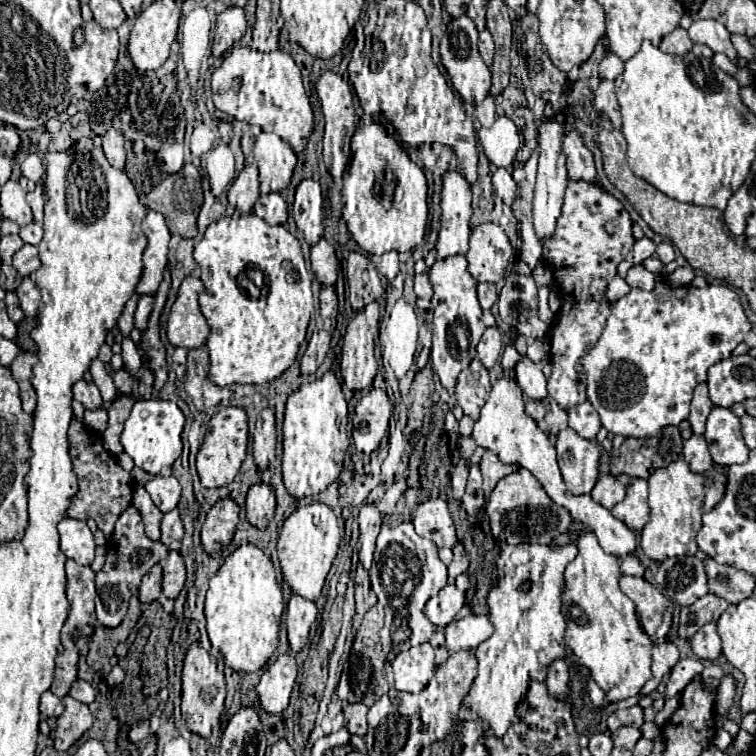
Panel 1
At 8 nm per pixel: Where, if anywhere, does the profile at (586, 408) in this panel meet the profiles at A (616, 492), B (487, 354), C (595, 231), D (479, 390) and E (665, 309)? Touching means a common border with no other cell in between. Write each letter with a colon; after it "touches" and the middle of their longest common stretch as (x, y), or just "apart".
A: apart
B: apart
C: touches (577, 405)
D: apart
E: touches (596, 410)

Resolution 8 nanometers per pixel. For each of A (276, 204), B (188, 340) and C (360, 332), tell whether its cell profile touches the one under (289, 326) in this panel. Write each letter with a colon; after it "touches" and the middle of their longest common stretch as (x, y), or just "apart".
A: touches (267, 222)
B: touches (200, 307)
C: apart

